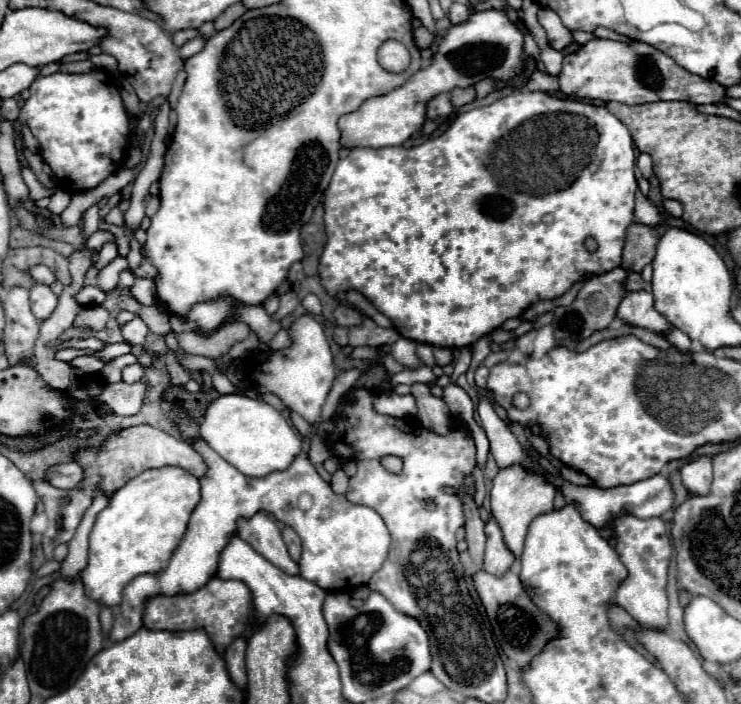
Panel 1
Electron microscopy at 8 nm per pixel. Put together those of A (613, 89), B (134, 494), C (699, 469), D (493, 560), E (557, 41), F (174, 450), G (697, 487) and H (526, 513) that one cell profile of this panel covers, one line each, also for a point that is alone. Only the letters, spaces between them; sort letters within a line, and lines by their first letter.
A
B
C G
D
E
F
H

